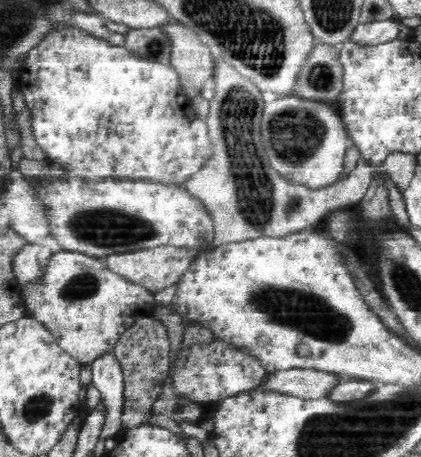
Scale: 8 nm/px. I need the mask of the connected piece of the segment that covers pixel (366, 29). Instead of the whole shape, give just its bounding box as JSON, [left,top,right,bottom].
[349,20,398,47]

